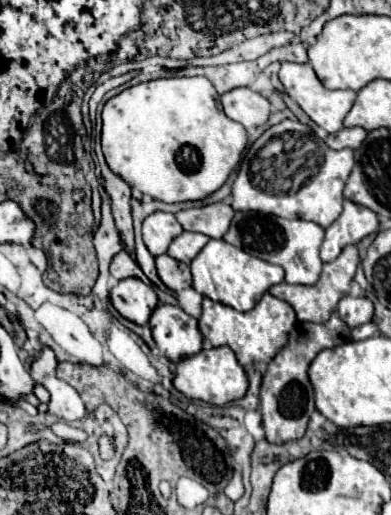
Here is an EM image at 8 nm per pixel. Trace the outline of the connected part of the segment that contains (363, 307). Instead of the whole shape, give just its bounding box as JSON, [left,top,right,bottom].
[337,297,373,327]

